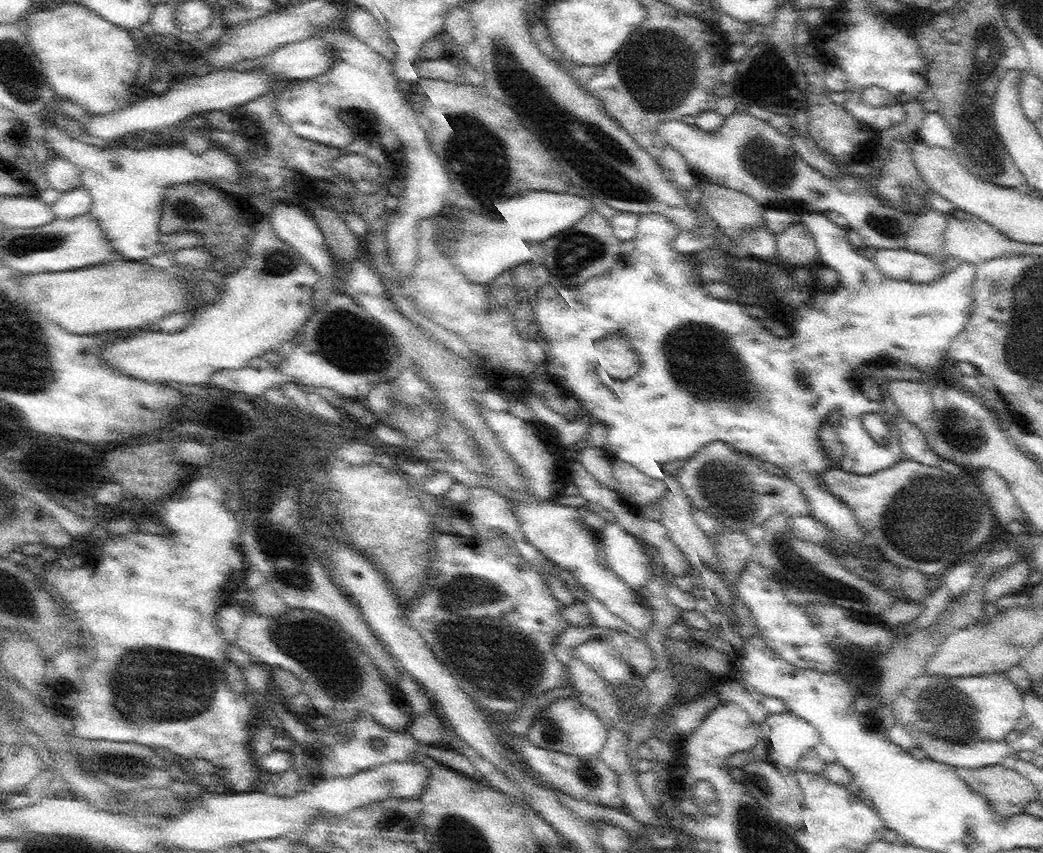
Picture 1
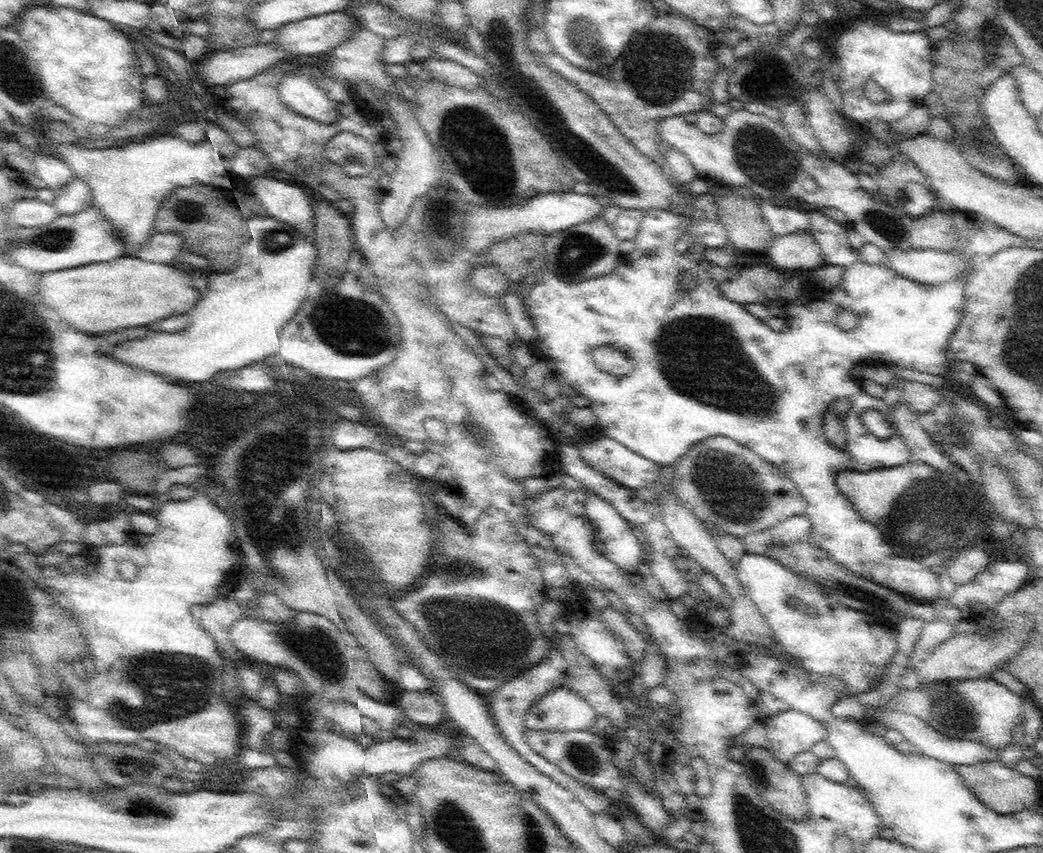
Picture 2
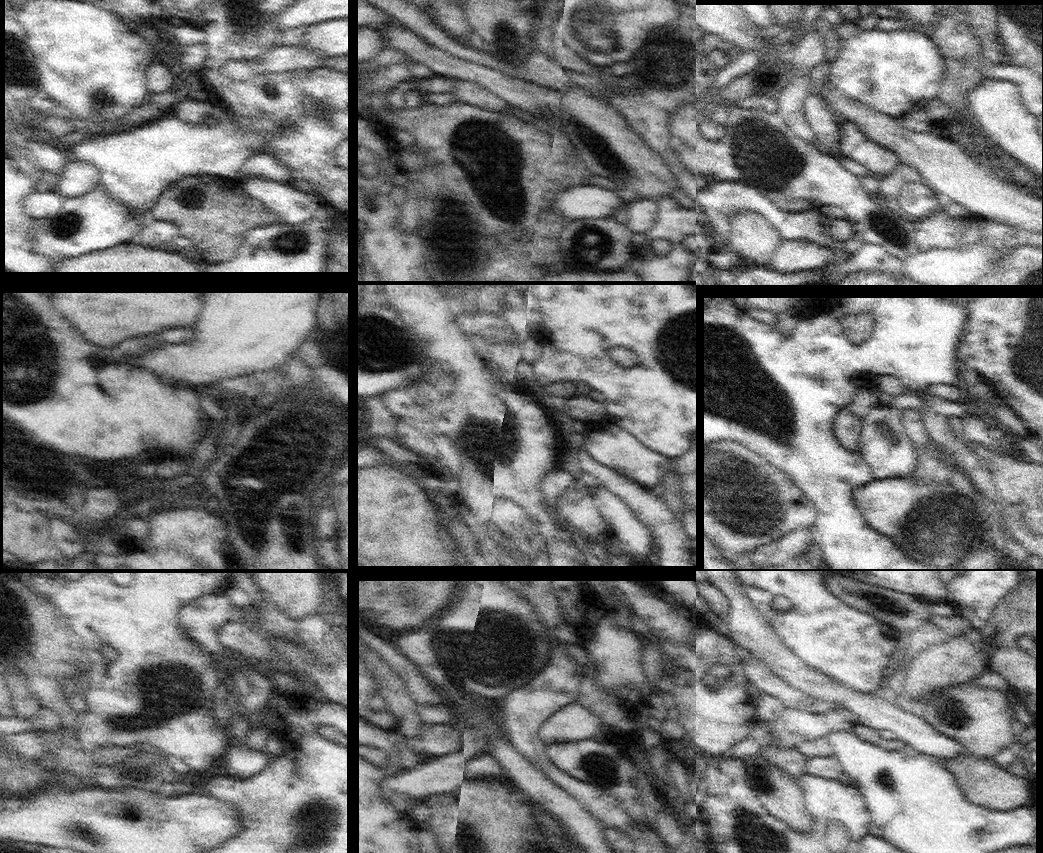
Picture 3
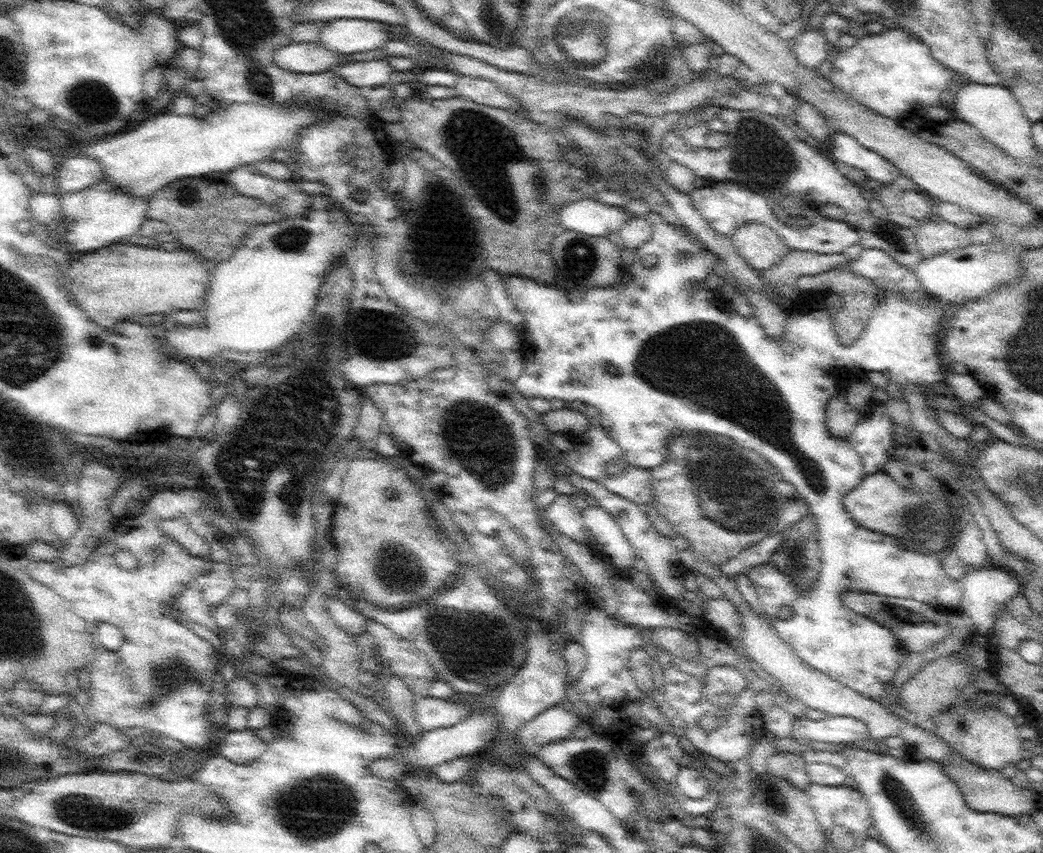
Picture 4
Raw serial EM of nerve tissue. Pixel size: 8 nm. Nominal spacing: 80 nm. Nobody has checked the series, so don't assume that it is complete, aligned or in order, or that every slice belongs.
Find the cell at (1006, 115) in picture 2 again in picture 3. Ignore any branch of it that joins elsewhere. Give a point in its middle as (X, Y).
(997, 106)

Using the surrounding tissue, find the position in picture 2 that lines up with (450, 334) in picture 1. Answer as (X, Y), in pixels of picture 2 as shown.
(443, 316)

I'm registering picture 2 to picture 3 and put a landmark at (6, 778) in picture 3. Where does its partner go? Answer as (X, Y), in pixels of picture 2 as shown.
(11, 772)

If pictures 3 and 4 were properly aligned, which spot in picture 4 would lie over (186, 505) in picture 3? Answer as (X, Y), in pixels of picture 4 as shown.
(185, 486)

